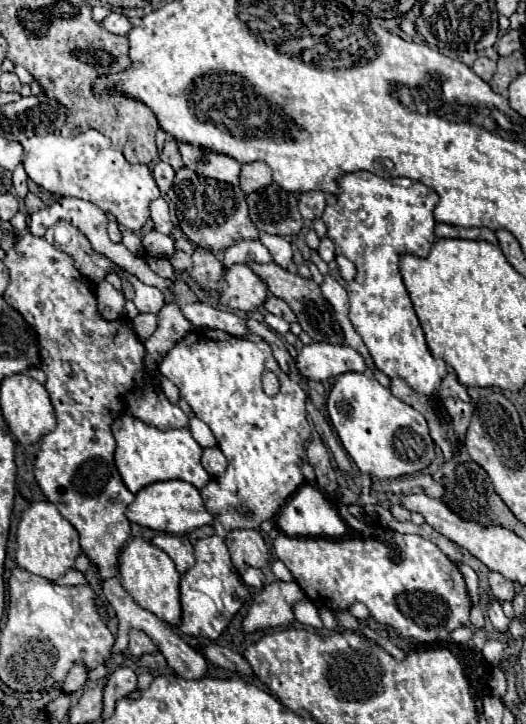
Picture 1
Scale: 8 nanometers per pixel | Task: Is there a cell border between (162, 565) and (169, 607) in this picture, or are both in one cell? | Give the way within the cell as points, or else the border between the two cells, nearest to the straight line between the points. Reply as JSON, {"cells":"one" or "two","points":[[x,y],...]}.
{"cells":"one","points":[[172,588],[170,606]]}

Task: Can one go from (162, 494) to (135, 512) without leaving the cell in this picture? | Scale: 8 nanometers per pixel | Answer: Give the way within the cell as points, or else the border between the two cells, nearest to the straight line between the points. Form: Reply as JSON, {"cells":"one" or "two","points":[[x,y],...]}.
{"cells":"one","points":[[151,502]]}

